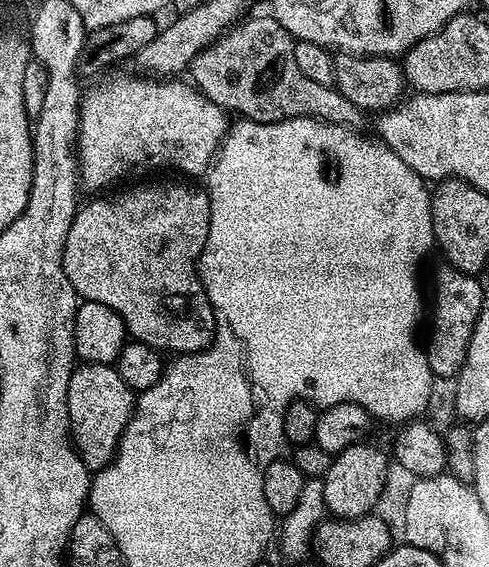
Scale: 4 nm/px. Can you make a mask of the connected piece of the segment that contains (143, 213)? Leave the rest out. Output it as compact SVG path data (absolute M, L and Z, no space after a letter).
M181 183L185 184L141 184L138 186L138 188L129 188L126 190L126 192L119 193L118 196L109 196L113 194L101 194L98 195L101 196L98 198L98 200L93 200L90 202L90 204L82 203L73 216L73 221L71 222L71 230L67 230L67 242L65 243L65 249L63 250L63 270L67 274L67 278L71 282L71 286L77 292L78 297L80 297L81 300L103 302L103 306L111 306L111 310L115 310L115 314L119 314L119 318L123 318L126 333L128 333L128 335L132 337L132 339L143 342L147 346L151 346L152 348L157 349L157 351L162 354L184 354L187 352L201 352L205 348L209 347L211 343L211 334L217 331L217 323L215 322L215 318L213 317L213 307L211 306L211 302L207 298L207 294L203 290L201 279L199 278L199 274L197 273L197 259L200 258L203 246L207 242L207 230L209 229L209 194L204 187L192 188L192 186L189 185L192 183Z

